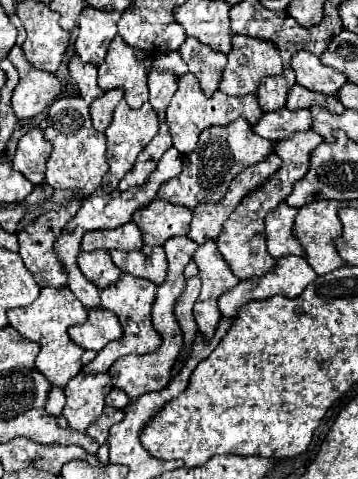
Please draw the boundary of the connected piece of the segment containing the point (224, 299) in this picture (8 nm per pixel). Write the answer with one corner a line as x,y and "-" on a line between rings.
283,256
283,258
277,258
273,270
269,270
267,274
255,276
255,278
251,278
251,280
243,280
243,282
239,282
235,288
231,288
231,290
227,290
223,296
219,296
219,300
217,300
219,312
221,312
223,318
233,318
235,312
239,310
239,306
247,304
249,300
265,300
265,298
271,298
271,296
275,296
275,294
283,294
283,296
287,296
287,298
295,298
295,296
299,296
299,294
305,290
305,286
307,286
309,282
313,282
315,278
317,278
317,274
313,272
313,268
307,264
305,258
301,258
301,256

